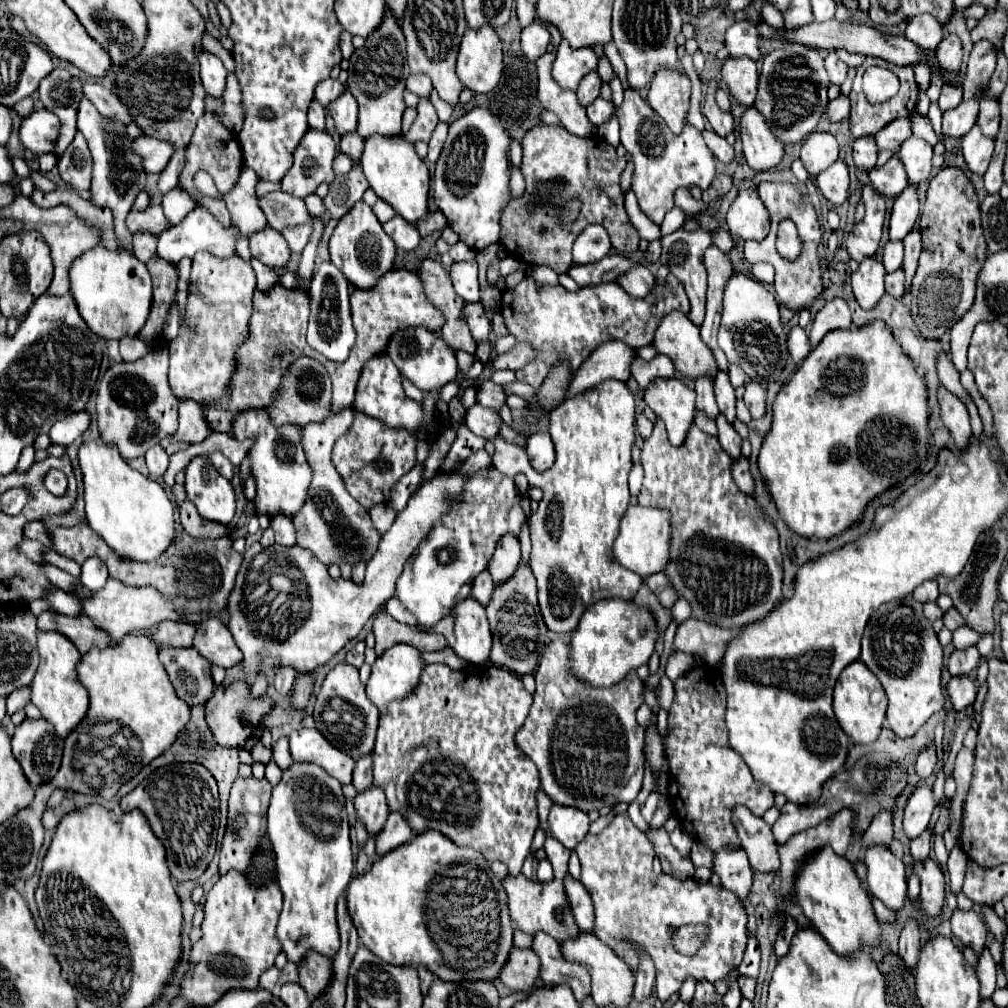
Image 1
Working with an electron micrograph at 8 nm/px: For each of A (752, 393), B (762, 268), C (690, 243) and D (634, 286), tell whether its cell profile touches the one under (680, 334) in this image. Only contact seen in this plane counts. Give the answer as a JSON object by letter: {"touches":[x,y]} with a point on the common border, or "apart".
{"A":"apart","B":"apart","C":{"touches":[692,321]},"D":"apart"}

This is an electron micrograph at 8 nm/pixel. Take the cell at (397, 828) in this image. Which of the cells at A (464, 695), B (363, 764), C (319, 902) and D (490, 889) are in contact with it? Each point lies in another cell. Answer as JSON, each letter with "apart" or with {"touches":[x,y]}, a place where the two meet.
{"A":{"touches":[404,820]},"B":"apart","C":"apart","D":{"touches":[395,848]}}

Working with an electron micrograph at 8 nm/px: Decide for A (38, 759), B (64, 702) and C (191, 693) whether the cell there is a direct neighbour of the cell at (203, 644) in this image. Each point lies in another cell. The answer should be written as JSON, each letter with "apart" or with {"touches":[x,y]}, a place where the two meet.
{"A":"apart","B":"apart","C":{"touches":[202,655]}}

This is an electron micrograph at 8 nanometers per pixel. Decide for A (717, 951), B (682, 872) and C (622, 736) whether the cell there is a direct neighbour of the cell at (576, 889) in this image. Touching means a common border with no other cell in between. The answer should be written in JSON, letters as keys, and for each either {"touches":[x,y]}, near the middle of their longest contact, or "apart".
{"A":{"touches":[592,904]},"B":"apart","C":"apart"}

